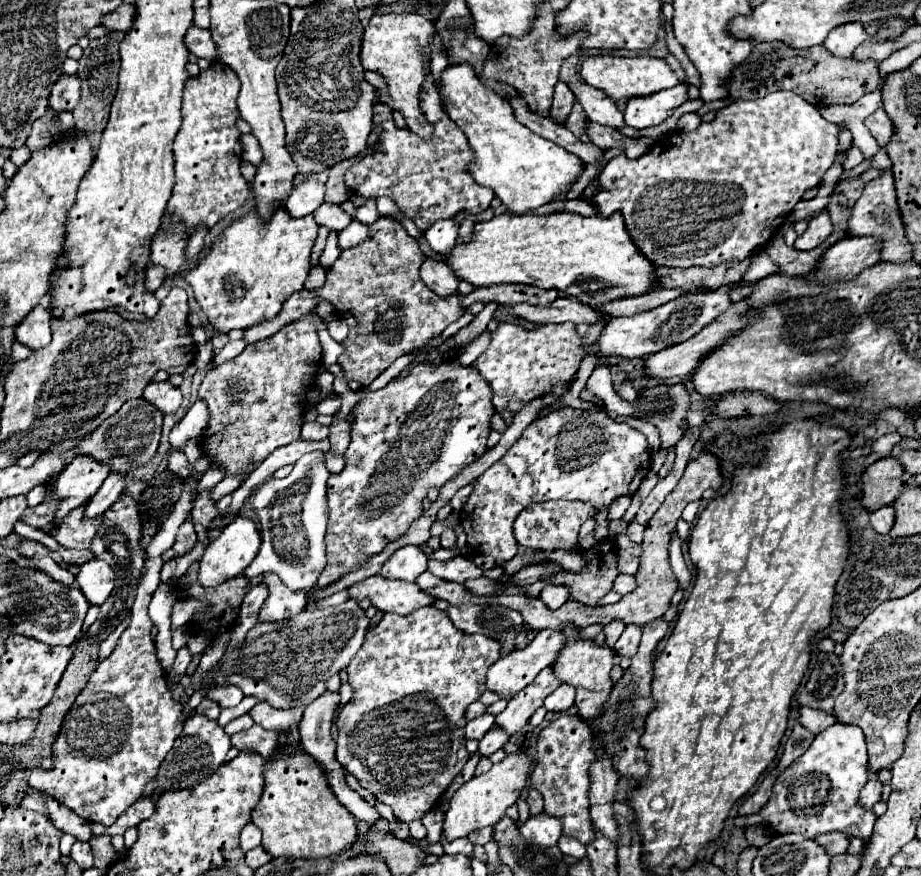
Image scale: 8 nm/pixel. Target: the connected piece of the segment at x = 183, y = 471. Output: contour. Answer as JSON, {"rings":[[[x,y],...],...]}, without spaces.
{"rings":[[[179,450],[171,452],[171,456],[169,456],[169,470],[171,470],[173,476],[185,480],[185,478],[189,476],[189,462],[187,462],[187,456],[185,456],[183,452],[179,452]]]}

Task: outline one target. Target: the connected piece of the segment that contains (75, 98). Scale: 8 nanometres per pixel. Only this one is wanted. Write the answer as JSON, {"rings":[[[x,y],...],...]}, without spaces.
{"rings":[[[61,76],[49,94],[49,108],[61,112],[71,112],[75,104],[79,102],[81,88],[79,88],[79,78],[77,76]]]}

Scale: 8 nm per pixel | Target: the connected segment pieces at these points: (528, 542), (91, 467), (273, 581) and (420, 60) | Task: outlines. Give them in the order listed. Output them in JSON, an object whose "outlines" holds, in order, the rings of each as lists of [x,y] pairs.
{"outlines":[[[[547,502],[547,504],[533,504],[531,508],[523,510],[515,520],[515,538],[519,548],[525,550],[539,550],[539,552],[553,552],[553,550],[571,550],[579,546],[579,528],[581,524],[595,516],[595,508],[587,502]]],[[[77,456],[55,480],[53,490],[47,490],[45,498],[59,496],[59,510],[57,520],[67,516],[73,508],[87,502],[95,492],[101,488],[103,480],[107,478],[107,472],[111,472],[109,464],[101,464],[95,458]]],[[[265,572],[263,574],[263,584],[267,586],[267,598],[261,606],[259,612],[259,622],[275,622],[275,620],[283,620],[283,618],[291,618],[299,612],[305,610],[307,598],[305,592],[297,592],[287,588],[279,576]]],[[[375,14],[363,32],[361,64],[385,78],[387,92],[377,92],[379,102],[391,110],[399,110],[407,128],[417,136],[429,136],[431,124],[419,112],[419,88],[425,76],[425,62],[429,58],[429,38],[433,36],[433,22],[421,14]]]]}

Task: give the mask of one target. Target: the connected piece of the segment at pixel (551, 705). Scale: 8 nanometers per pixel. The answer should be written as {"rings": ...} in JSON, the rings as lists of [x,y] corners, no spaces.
{"rings":[[[561,684],[553,694],[545,698],[545,708],[551,712],[565,712],[573,706],[573,698],[575,698],[575,688]]]}

